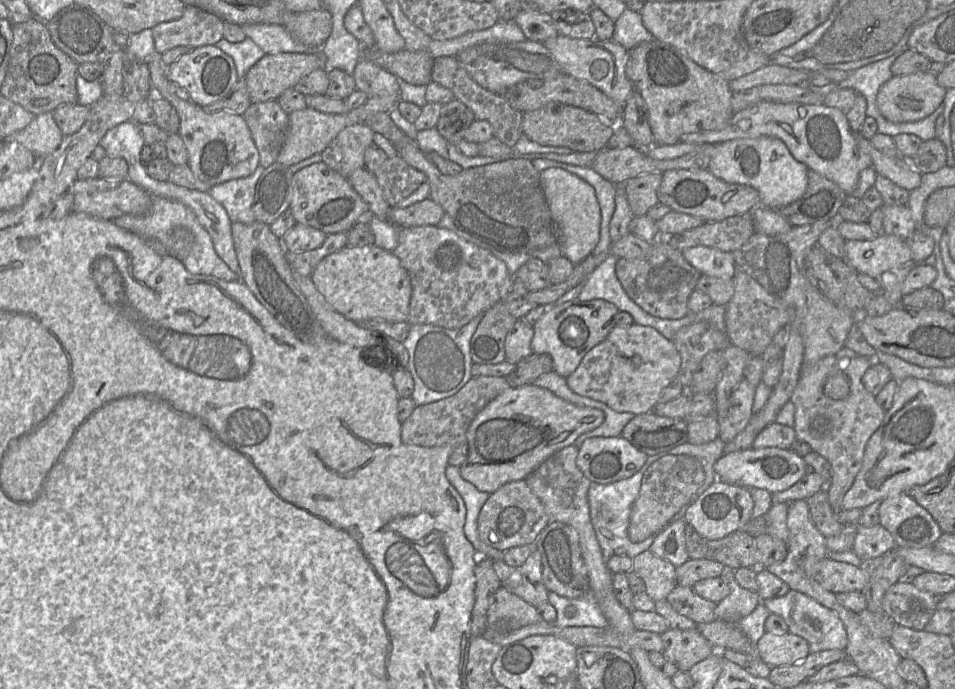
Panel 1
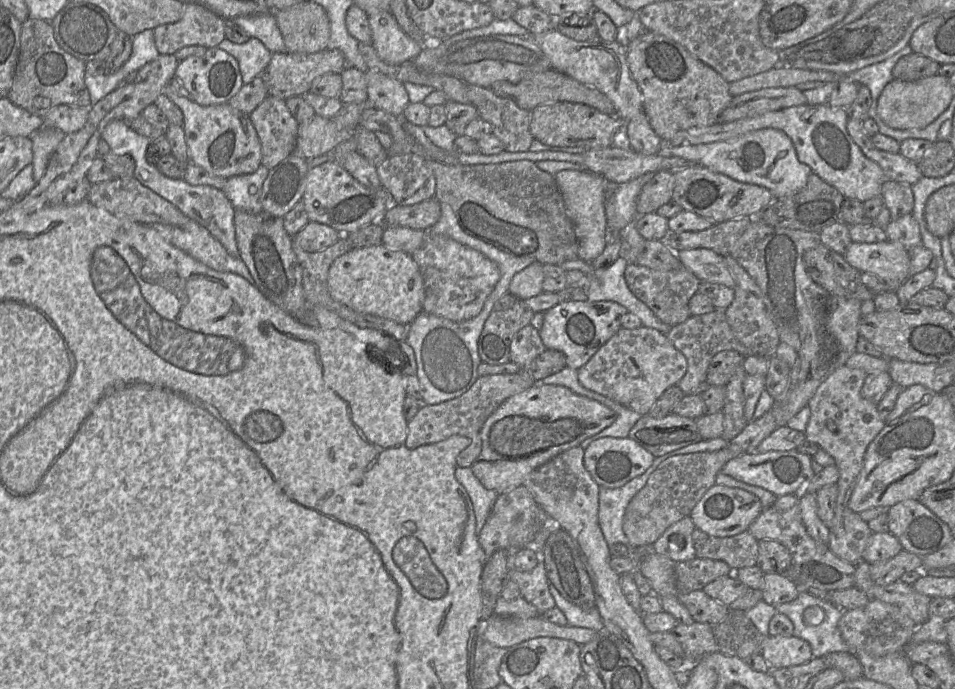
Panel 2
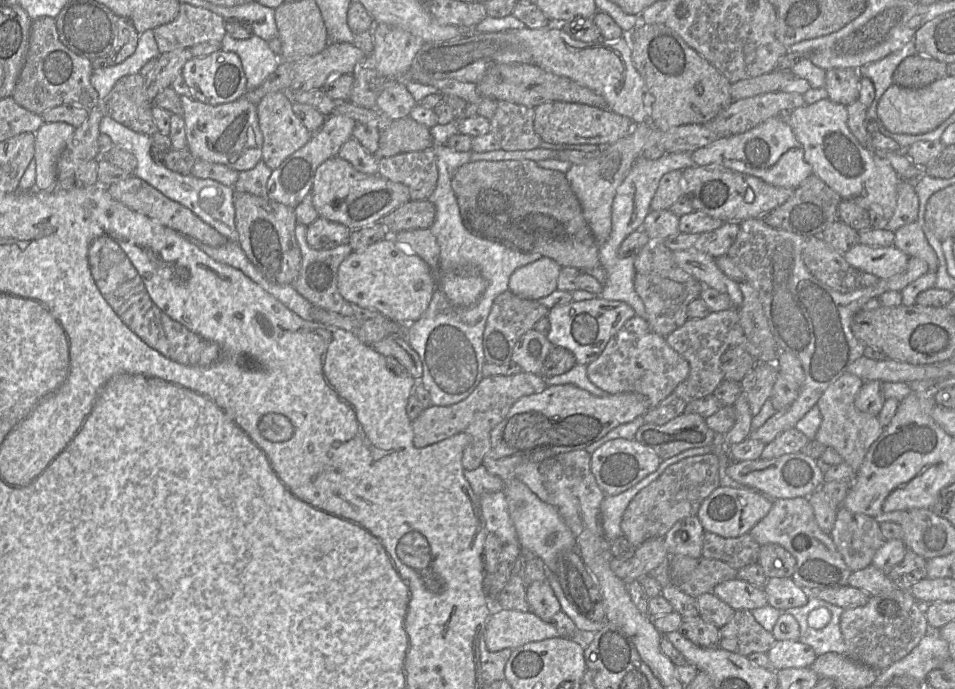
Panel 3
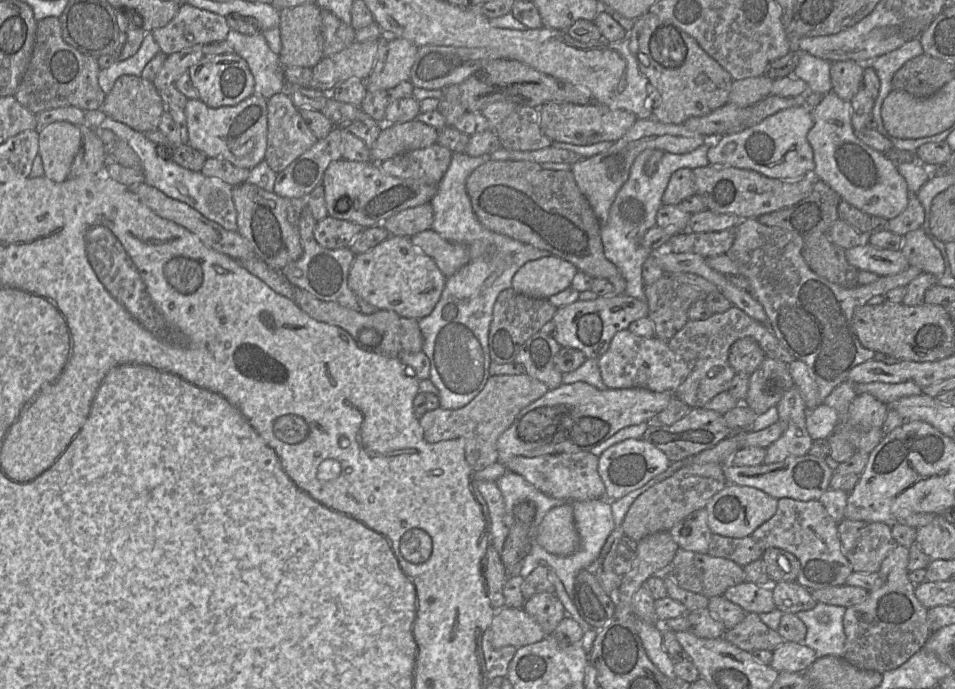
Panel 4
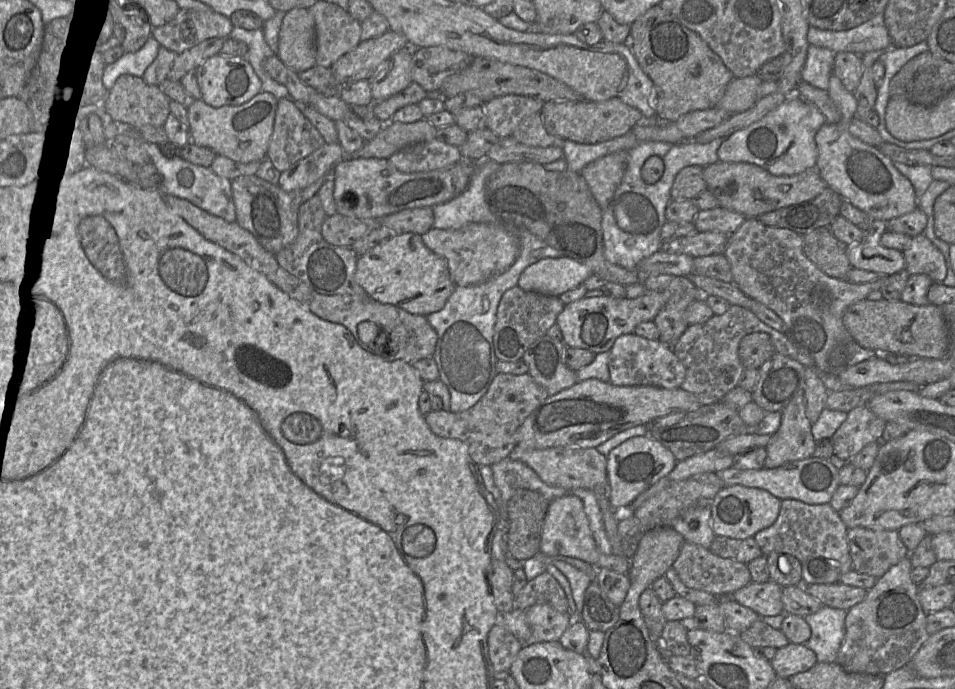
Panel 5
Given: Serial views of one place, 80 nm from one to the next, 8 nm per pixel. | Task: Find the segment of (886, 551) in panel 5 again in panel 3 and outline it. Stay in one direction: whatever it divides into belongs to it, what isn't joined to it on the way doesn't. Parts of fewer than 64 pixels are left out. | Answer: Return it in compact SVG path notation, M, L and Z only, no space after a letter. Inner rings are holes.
M838 507L831 538L852 572L872 564L877 550L885 543L880 523L873 517Z

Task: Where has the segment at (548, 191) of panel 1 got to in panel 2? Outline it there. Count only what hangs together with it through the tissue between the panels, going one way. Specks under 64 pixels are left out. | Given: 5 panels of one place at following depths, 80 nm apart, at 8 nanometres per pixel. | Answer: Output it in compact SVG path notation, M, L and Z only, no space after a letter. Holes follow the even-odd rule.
M586 169L562 170L556 173L554 178L562 194L567 215L574 226L579 244L578 259L591 262L603 252L606 246L605 198L607 181L600 175Z

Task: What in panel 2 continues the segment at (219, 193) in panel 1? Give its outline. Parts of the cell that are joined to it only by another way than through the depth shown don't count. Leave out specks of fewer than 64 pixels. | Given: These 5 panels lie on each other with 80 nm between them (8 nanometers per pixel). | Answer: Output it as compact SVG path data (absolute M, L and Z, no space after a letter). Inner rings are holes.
M260 165L253 173L236 175L227 179L221 190L235 210L251 213L262 211L260 195L268 171L269 169Z

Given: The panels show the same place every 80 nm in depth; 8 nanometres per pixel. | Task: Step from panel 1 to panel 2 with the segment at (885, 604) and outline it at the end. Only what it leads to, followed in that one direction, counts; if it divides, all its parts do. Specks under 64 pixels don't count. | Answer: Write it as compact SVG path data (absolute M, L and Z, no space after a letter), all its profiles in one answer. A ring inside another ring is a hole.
M861 561L855 572L855 586L870 600L880 600L898 606L919 627L929 619L931 597L917 592L912 584L896 581L888 585L876 584L870 576L870 564Z

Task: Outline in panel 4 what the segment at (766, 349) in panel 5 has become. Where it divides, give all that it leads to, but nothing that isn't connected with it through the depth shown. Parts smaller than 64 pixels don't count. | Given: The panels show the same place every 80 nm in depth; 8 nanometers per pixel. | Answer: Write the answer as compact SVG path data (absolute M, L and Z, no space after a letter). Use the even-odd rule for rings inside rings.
M745 337L733 343L729 351L728 362L736 374L750 375L765 358L765 354L757 341Z

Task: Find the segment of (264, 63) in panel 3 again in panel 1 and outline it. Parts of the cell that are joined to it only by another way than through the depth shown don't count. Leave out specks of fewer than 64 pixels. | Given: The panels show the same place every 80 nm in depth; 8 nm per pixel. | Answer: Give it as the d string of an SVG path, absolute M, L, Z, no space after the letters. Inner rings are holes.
M247 37L238 43L222 38L215 46L233 59L239 80L244 79L248 70L265 55L264 51Z

